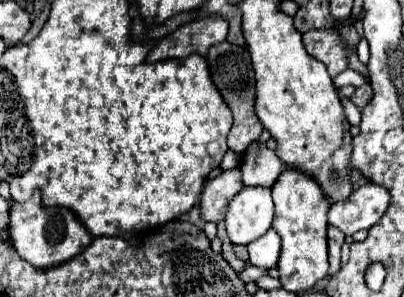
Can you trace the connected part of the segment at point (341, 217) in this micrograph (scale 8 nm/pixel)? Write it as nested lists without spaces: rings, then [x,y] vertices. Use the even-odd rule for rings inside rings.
[[[368,182],[356,188],[346,200],[334,202],[328,210],[328,222],[346,236],[352,236],[358,230],[370,230],[382,218],[388,204],[388,190]]]

